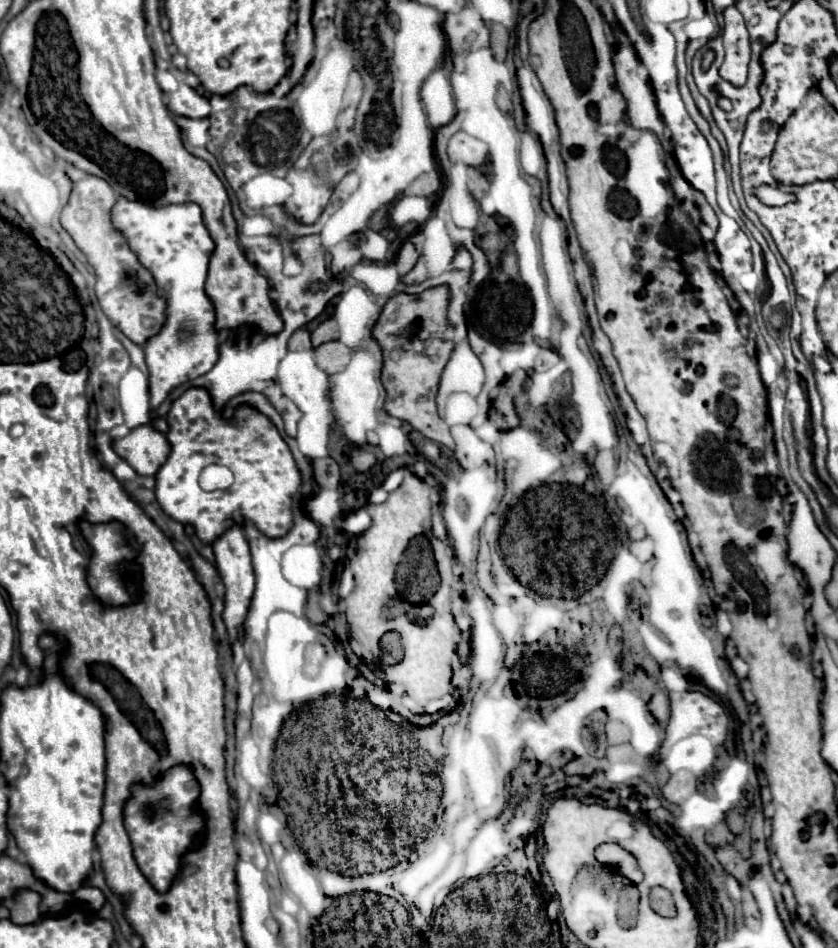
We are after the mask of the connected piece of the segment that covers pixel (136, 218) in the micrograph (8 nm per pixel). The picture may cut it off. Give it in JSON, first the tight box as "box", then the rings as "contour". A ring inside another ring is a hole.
{"box":[113,198,217,412],"contour":[[[121,198],[113,208],[113,222],[115,222],[115,228],[119,228],[125,234],[125,238],[129,240],[129,246],[139,254],[139,262],[143,262],[143,266],[153,270],[157,286],[159,286],[159,294],[163,294],[167,298],[167,324],[145,346],[145,360],[147,360],[147,368],[149,368],[149,392],[151,392],[151,404],[153,404],[153,412],[155,412],[173,388],[205,374],[215,364],[215,358],[217,358],[215,310],[203,290],[205,278],[207,278],[209,256],[211,256],[215,244],[213,244],[207,228],[203,226],[201,208],[195,204],[155,208],[155,206],[149,206],[143,202],[127,202],[125,198]]]}

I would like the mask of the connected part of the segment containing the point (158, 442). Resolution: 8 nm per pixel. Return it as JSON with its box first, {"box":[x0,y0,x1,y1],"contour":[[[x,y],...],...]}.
{"box":[113,424,171,476],"contour":[[[153,424],[133,428],[127,436],[117,438],[113,448],[141,476],[155,476],[171,450],[165,434],[155,430]]]}

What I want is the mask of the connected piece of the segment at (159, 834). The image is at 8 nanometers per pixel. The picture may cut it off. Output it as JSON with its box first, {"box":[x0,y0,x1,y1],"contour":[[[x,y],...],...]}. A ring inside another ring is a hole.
{"box":[125,766,203,892],"contour":[[[175,766],[155,786],[135,786],[133,796],[125,804],[125,828],[133,844],[137,866],[157,892],[165,892],[171,886],[179,872],[183,852],[193,846],[197,834],[203,830],[203,818],[195,812],[197,796],[199,784],[191,770]],[[147,806],[153,808],[153,818],[145,814]]]}

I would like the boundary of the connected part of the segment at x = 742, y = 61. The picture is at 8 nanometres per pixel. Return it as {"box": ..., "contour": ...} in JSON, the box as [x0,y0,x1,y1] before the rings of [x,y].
{"box":[719,6,749,88],"contour":[[[729,6],[723,12],[725,28],[723,28],[723,44],[725,44],[725,62],[719,68],[719,76],[741,88],[747,80],[747,64],[749,64],[749,34],[743,22],[743,16],[737,8]]]}

